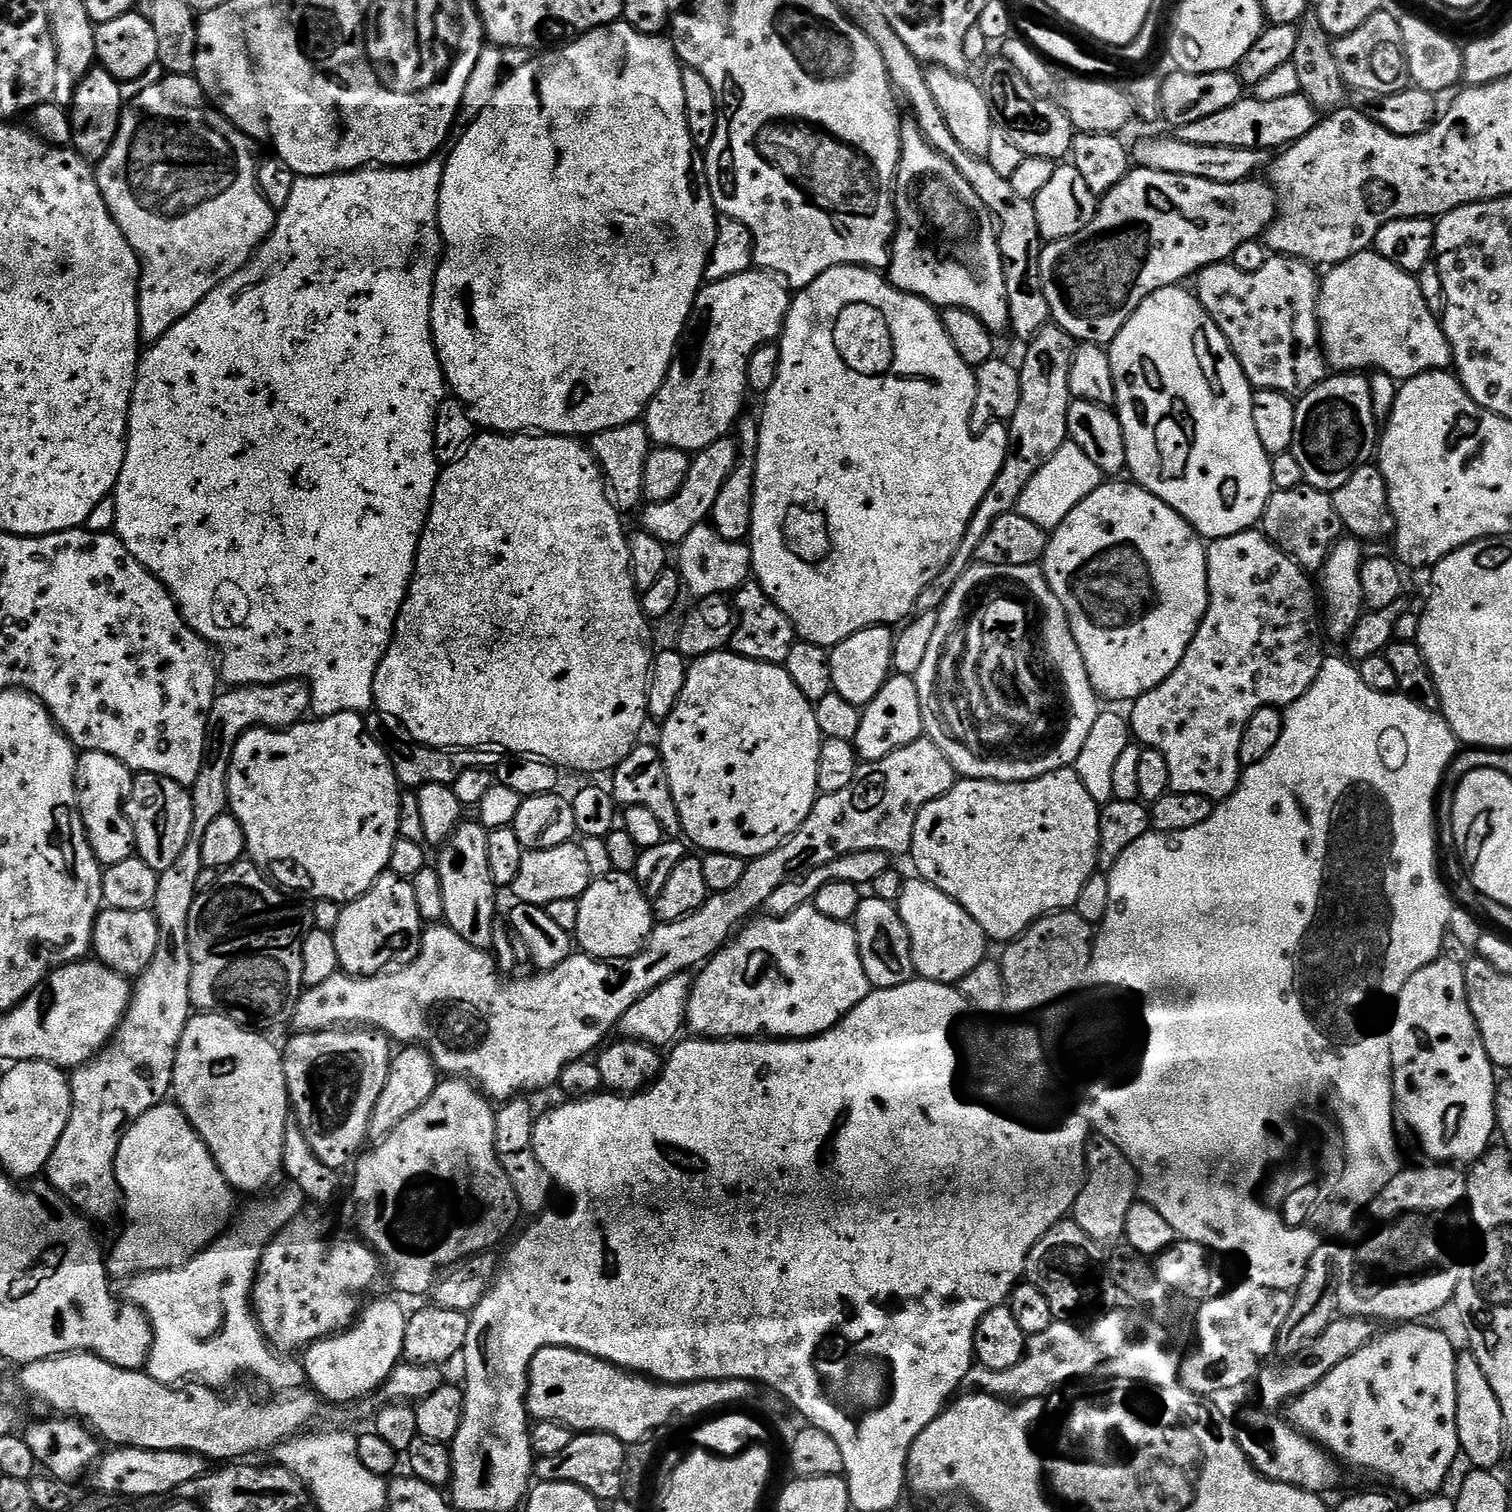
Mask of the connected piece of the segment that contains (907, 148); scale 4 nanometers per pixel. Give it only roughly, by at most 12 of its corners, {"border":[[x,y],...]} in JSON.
{"border":[[900,125],[888,283],[1007,333],[998,225]]}

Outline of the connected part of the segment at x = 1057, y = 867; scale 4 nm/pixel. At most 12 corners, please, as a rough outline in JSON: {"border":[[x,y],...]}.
{"border":[[1075,767],[960,778],[915,875],[989,941],[1075,909],[1100,809]]}

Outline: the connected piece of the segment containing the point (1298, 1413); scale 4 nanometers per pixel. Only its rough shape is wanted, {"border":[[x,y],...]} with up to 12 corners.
{"border":[[1373,1335],[1287,1405],[1293,1428],[1408,1498],[1461,1455],[1458,1348]]}

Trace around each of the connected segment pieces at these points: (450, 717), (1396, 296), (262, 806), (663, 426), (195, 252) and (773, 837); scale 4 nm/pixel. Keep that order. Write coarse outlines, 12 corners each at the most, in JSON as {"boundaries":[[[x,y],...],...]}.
{"boundaries":[[[600,463],[443,465],[375,707],[615,770],[646,617]],[[1375,250],[1323,273],[1329,369],[1452,364],[1420,281]],[[365,717],[243,732],[251,863],[341,906],[384,875],[402,786]],[[763,270],[705,283],[642,422],[689,454],[742,415],[748,359],[784,330]],[[195,75],[95,169],[154,342],[267,240],[253,141]],[[779,664],[688,665],[662,722],[683,835],[754,860],[816,804],[814,706]]]}

